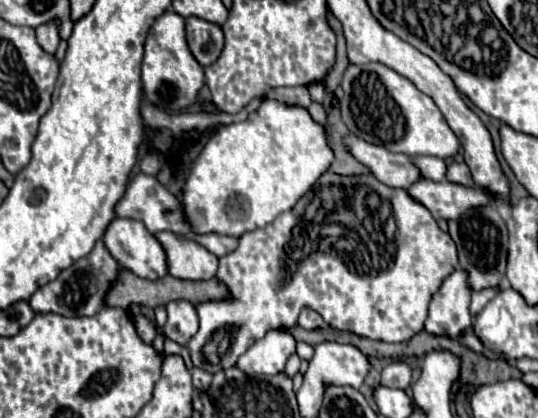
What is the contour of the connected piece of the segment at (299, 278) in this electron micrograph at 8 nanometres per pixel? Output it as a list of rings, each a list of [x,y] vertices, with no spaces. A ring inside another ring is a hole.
[[[325,172],[293,210],[279,214],[261,230],[243,234],[237,250],[219,258],[217,278],[233,290],[235,300],[195,305],[201,328],[187,344],[193,366],[209,374],[235,366],[237,358],[267,330],[295,326],[303,306],[319,312],[337,330],[381,342],[407,342],[423,330],[431,296],[457,264],[457,248],[451,236],[439,230],[429,210],[413,202],[405,190],[393,190],[377,182],[373,174],[339,176]]]

